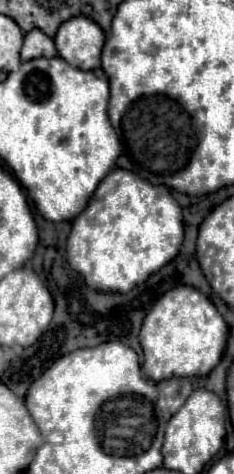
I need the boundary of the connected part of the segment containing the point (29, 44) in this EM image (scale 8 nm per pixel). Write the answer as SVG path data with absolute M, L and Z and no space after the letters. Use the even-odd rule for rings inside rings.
M34 28L32 32L28 32L24 36L24 46L20 52L22 60L32 60L32 58L40 58L40 56L56 56L56 48L54 48L54 40L50 36L46 36L44 32L40 32L38 28Z

